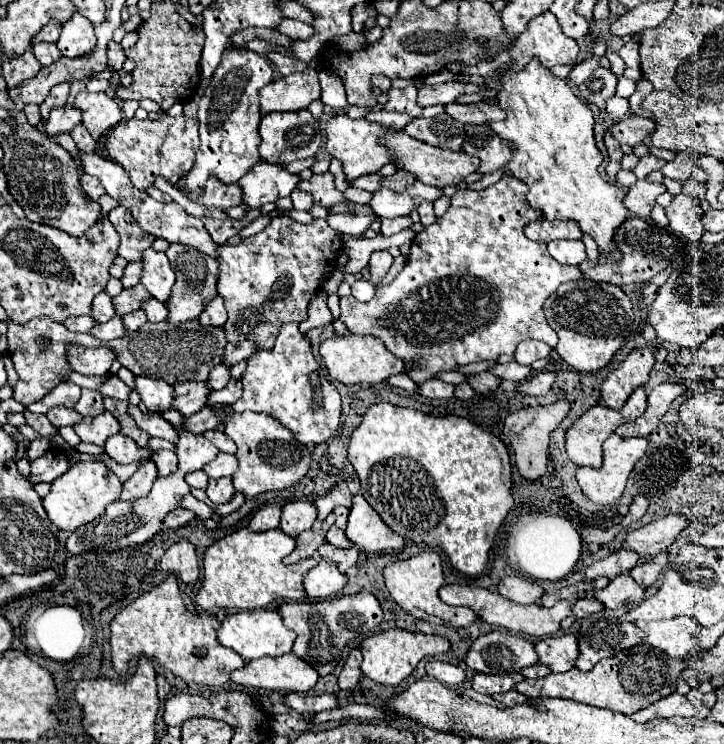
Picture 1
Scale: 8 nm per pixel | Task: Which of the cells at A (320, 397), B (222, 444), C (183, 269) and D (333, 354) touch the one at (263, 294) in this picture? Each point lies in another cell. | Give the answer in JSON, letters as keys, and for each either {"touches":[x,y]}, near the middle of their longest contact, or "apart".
{"A":{"touches":[278,333]},"B":"apart","C":{"touches":[216,276]},"D":"apart"}

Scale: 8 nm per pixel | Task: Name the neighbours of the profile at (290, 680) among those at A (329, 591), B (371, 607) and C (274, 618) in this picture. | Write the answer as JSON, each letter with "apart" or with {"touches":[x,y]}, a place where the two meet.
{"A":"apart","B":{"touches":[307,663]},"C":{"touches":[268,656]}}

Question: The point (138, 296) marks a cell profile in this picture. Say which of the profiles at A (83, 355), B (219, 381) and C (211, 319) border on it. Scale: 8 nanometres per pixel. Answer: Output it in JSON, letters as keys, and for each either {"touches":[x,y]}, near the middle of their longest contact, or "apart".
{"A":"apart","B":"apart","C":"apart"}

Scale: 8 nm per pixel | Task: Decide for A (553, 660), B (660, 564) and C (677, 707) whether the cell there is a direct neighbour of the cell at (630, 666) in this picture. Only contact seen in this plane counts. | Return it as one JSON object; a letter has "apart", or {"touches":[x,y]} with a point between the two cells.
{"A":{"touches":[564,671]},"B":"apart","C":{"touches":[652,703]}}

